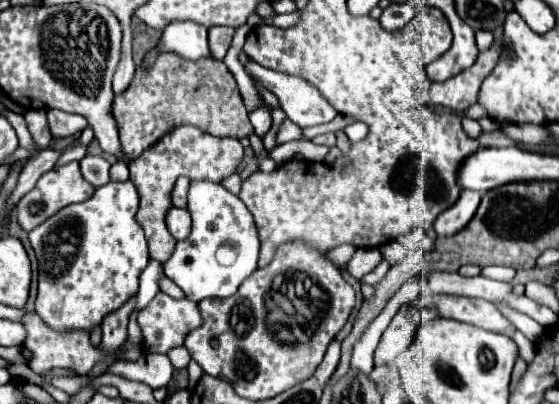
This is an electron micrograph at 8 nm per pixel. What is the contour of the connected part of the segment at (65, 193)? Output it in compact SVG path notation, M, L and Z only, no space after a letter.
M72 161L72 163L68 163L68 165L60 165L60 167L56 169L56 173L44 173L44 175L38 179L36 187L34 187L30 193L26 193L26 195L18 201L16 221L18 221L18 225L28 233L28 231L36 229L38 225L42 225L48 217L56 215L60 209L64 209L64 207L68 207L68 205L72 205L72 203L82 203L82 201L90 199L90 197L94 195L94 191L96 191L96 187L92 187L92 185L82 177L78 161Z

